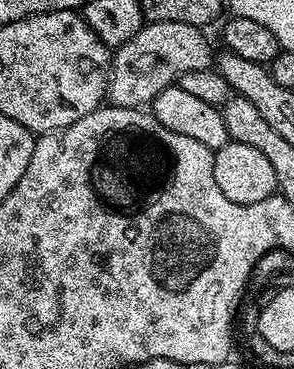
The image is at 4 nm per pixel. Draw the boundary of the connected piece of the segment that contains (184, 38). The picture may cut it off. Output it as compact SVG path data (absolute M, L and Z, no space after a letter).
M185 22L144 23L143 28L129 42L114 49L111 58L111 75L107 78L107 96L117 108L142 109L150 105L161 90L172 87L181 74L189 70L208 70L213 64L211 44L203 37L203 28Z

